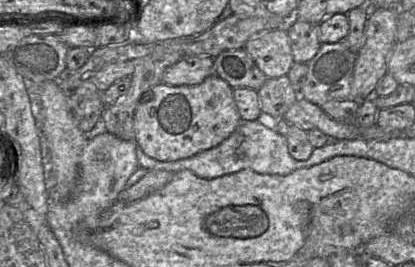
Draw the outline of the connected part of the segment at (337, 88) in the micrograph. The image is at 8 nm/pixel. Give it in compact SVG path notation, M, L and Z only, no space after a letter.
M345 41L321 44L317 54L306 63L308 71L299 97L320 107L330 100L352 99L351 87L356 59L357 53L352 52Z

